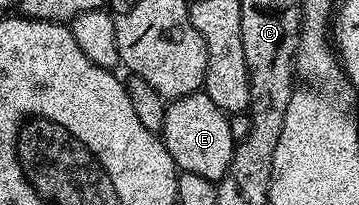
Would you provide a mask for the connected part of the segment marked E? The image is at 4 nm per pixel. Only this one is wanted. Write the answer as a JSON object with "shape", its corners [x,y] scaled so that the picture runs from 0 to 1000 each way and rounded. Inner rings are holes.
{"shape":[[[563,434],[468,498],[448,673],[501,839],[549,844],[549,863],[591,883],[618,873],[632,839],[660,693],[643,644],[635,546],[593,512],[593,493]]]}

